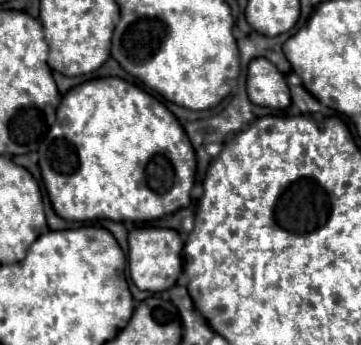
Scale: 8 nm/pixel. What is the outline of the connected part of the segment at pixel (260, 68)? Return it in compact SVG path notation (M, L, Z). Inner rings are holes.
M256 58L248 66L246 82L248 98L258 106L286 110L290 106L290 90L284 74L266 58Z

